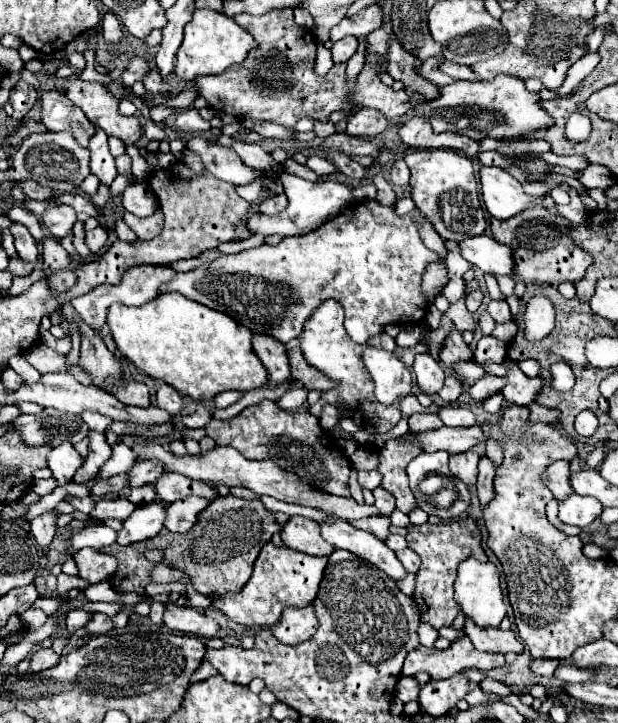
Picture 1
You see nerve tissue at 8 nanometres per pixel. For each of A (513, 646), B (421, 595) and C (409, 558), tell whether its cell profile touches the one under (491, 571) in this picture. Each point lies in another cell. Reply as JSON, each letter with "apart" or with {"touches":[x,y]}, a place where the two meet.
{"A":{"touches":[480,626]},"B":{"touches":[456,575]},"C":"apart"}

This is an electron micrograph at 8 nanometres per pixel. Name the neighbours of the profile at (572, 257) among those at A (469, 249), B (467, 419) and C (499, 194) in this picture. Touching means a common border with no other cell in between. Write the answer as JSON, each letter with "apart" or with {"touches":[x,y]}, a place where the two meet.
{"A":{"touches":[512,252]},"B":"apart","C":{"touches":[515,214]}}

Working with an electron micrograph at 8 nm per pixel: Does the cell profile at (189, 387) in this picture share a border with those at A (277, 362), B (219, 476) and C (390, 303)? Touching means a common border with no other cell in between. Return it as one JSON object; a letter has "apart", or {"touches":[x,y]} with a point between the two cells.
{"A":{"touches":[259,360]},"B":"apart","C":{"touches":[209,307]}}

